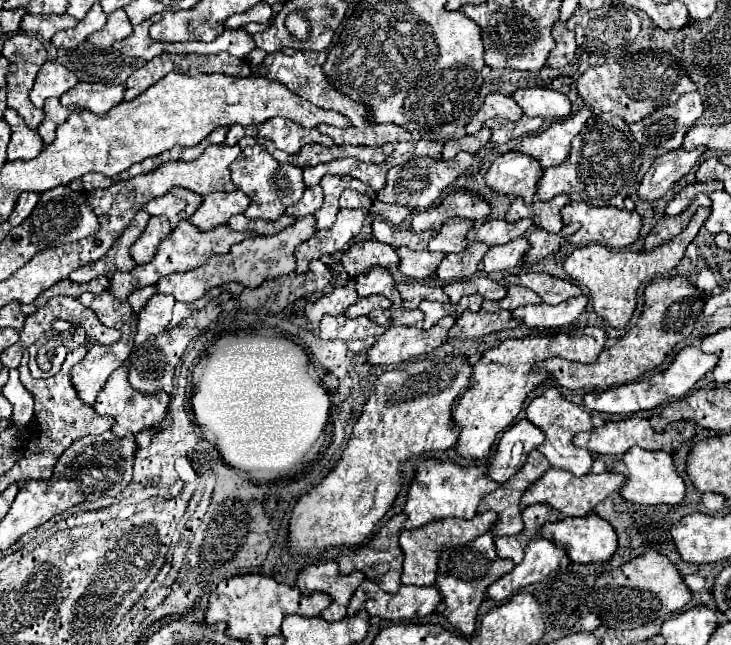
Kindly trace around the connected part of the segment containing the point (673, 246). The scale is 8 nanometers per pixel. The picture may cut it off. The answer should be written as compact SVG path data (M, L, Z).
M698 207L686 229L678 233L676 239L670 239L668 243L656 247L654 251L644 253L632 253L632 251L608 251L602 245L586 245L572 251L572 255L564 261L564 271L584 287L588 287L594 309L600 317L604 317L612 327L626 327L632 319L634 307L636 307L636 293L644 279L652 277L668 277L672 269L682 261L686 247L696 237L698 229L708 219L710 207Z

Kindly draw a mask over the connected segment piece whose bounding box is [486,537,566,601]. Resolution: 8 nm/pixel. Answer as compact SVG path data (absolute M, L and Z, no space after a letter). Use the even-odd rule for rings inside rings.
M534 537L524 549L522 563L518 563L510 573L494 581L486 589L486 595L496 601L508 599L520 589L532 583L540 583L548 573L552 573L560 565L562 557L566 557L566 551L562 547L554 545L544 537Z

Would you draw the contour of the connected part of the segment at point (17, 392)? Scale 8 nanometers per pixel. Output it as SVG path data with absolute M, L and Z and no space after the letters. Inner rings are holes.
M18 369L10 371L10 379L8 379L6 387L4 387L4 395L14 407L12 423L26 427L28 421L32 419L32 413L34 413L34 399L32 399L32 393L20 383Z

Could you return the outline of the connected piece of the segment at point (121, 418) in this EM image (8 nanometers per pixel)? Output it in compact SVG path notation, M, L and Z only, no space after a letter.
M106 381L104 389L98 393L96 397L96 403L94 403L94 409L98 415L112 415L116 419L112 431L118 435L118 437L124 437L128 431L136 431L140 433L144 427L148 425L158 425L166 411L168 411L168 403L170 403L170 397L168 393L154 393L154 395L144 395L136 389L132 389L132 385L128 381Z

